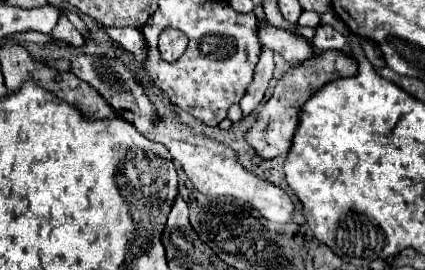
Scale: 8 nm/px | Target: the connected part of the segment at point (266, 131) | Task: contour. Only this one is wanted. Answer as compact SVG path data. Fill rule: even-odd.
M328 50L328 52L316 52L308 62L302 62L296 68L290 68L276 84L272 98L262 106L262 114L256 118L252 128L244 134L244 140L256 150L260 160L272 160L276 156L282 156L290 148L292 134L298 126L298 112L302 104L324 84L336 80L336 78L346 78L354 76L358 72L358 62L348 56L342 50Z

